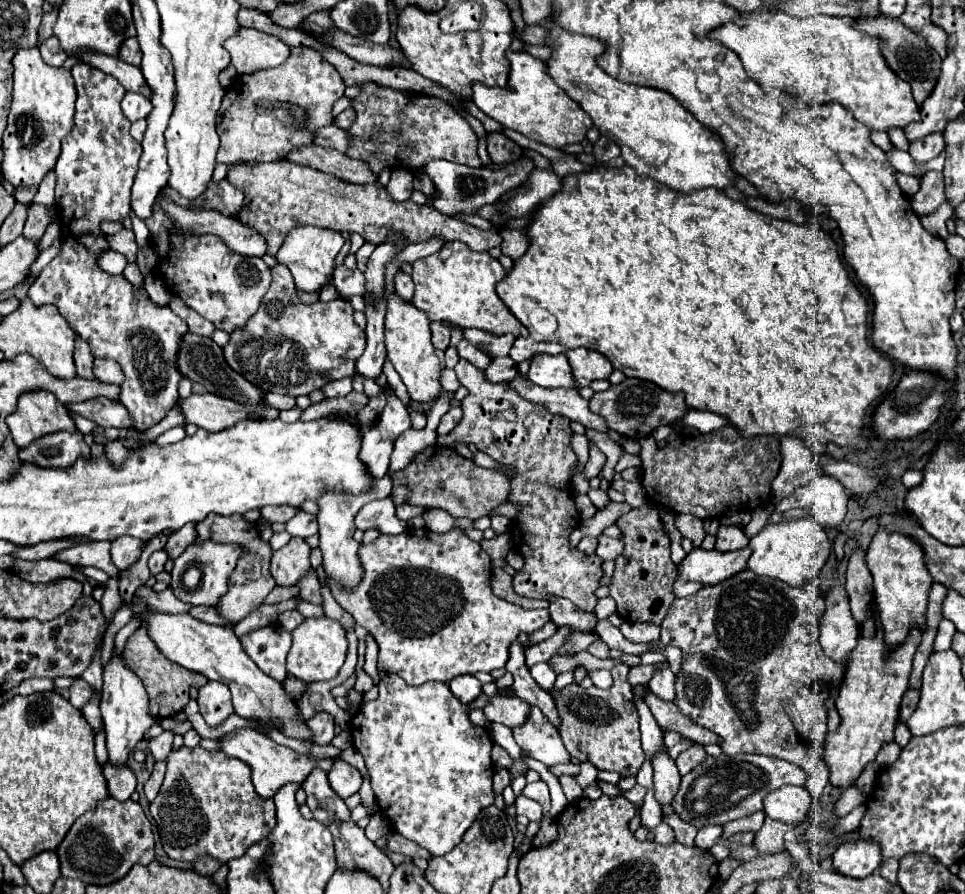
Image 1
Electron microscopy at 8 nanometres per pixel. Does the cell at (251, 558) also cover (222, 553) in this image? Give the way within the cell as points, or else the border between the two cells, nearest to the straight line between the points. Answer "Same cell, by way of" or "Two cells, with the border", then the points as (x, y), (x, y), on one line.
Two cells, with the border (194, 543), (204, 544), (211, 541), (219, 544), (241, 545), (241, 557), (237, 560), (236, 568), (228, 579), (228, 592), (221, 596), (216, 608)

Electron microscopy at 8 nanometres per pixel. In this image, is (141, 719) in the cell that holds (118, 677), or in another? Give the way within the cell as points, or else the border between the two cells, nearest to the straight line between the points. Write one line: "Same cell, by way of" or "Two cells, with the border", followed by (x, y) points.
Same cell, by way of (118, 696), (141, 718)

